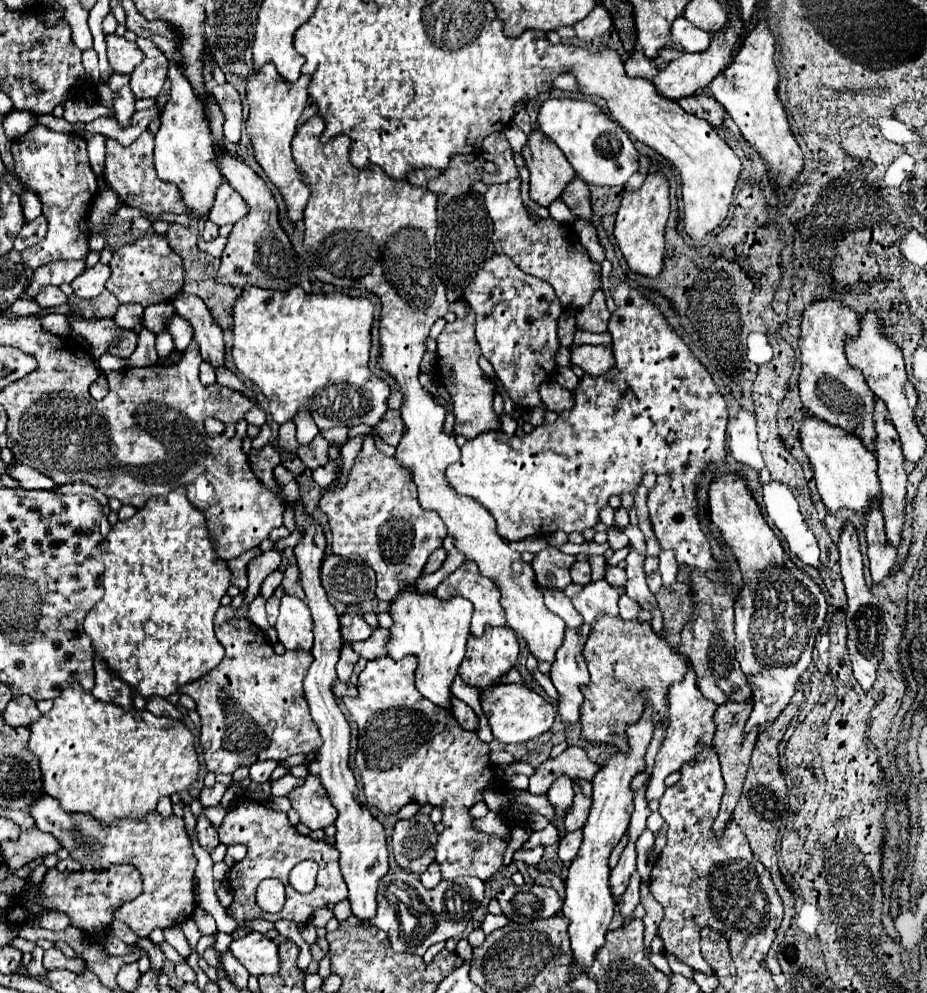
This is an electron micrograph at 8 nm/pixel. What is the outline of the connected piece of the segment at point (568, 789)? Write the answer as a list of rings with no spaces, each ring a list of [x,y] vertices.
[[[560,774],[550,790],[546,792],[548,796],[548,802],[552,804],[554,808],[554,820],[552,824],[556,826],[558,830],[558,836],[564,838],[566,836],[566,828],[564,828],[564,818],[566,818],[566,810],[572,806],[572,798],[574,798],[574,790],[572,790],[572,780],[566,776],[566,774]]]

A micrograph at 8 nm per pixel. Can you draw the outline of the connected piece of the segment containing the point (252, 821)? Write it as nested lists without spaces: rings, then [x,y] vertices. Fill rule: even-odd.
[[[242,798],[238,802],[238,806],[226,814],[222,826],[218,828],[218,834],[220,834],[220,842],[228,842],[228,844],[246,842],[246,846],[248,846],[246,858],[242,862],[234,864],[228,874],[228,882],[234,892],[234,902],[228,906],[228,914],[236,920],[240,930],[250,930],[248,924],[252,920],[270,920],[270,922],[292,920],[296,924],[306,924],[310,920],[310,916],[314,914],[314,910],[324,908],[328,904],[338,904],[340,900],[346,898],[346,886],[344,886],[344,880],[340,878],[340,868],[338,868],[338,850],[334,846],[326,844],[324,840],[312,840],[310,836],[302,836],[288,822],[288,816],[284,812],[276,812],[250,798]],[[306,858],[316,860],[320,870],[318,870],[316,888],[308,894],[300,894],[290,886],[288,874],[298,862],[302,862]],[[266,878],[278,878],[286,888],[286,906],[276,914],[264,912],[256,904],[256,888]]]

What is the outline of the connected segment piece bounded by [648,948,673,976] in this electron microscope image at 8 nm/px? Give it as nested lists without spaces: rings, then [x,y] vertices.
[[[650,948],[650,962],[659,970],[661,970],[666,976],[673,974],[672,970],[669,967],[669,964],[662,953],[654,953]]]

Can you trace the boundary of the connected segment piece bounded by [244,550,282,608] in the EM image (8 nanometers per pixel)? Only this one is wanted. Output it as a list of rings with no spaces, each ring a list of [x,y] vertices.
[[[270,550],[270,552],[262,552],[260,556],[256,556],[256,558],[252,558],[250,560],[250,564],[248,564],[248,594],[246,594],[246,598],[244,598],[244,606],[248,608],[248,604],[252,602],[252,598],[258,594],[258,588],[262,586],[262,582],[264,582],[264,578],[272,572],[272,570],[276,570],[278,566],[280,566],[280,552],[274,552],[274,550]]]

